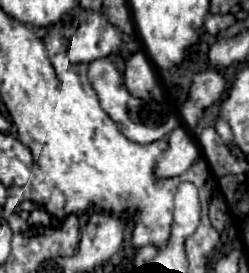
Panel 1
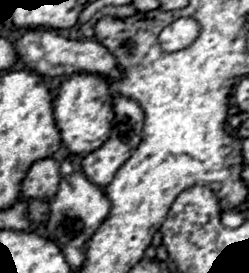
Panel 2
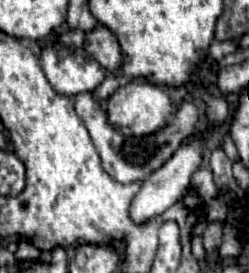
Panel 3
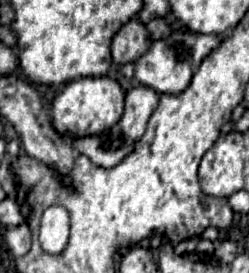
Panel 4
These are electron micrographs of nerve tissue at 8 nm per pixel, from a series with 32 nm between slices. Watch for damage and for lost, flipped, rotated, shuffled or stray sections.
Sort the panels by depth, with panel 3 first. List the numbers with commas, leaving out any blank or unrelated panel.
3, 1, 4, 2

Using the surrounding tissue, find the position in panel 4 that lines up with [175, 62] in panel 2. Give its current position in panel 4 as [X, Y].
[76, 213]

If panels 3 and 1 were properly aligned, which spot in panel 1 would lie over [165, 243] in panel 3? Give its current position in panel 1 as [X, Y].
[182, 208]

